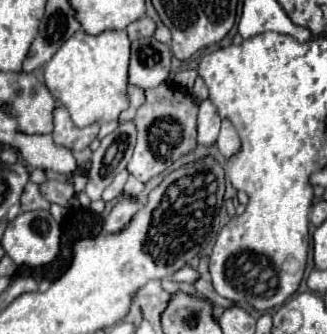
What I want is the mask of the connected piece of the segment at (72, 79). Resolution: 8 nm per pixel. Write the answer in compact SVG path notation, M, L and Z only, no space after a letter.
M80 29L46 63L44 81L52 95L56 95L56 99L70 111L70 117L78 127L114 121L128 107L128 61L130 39L126 31L88 35Z

